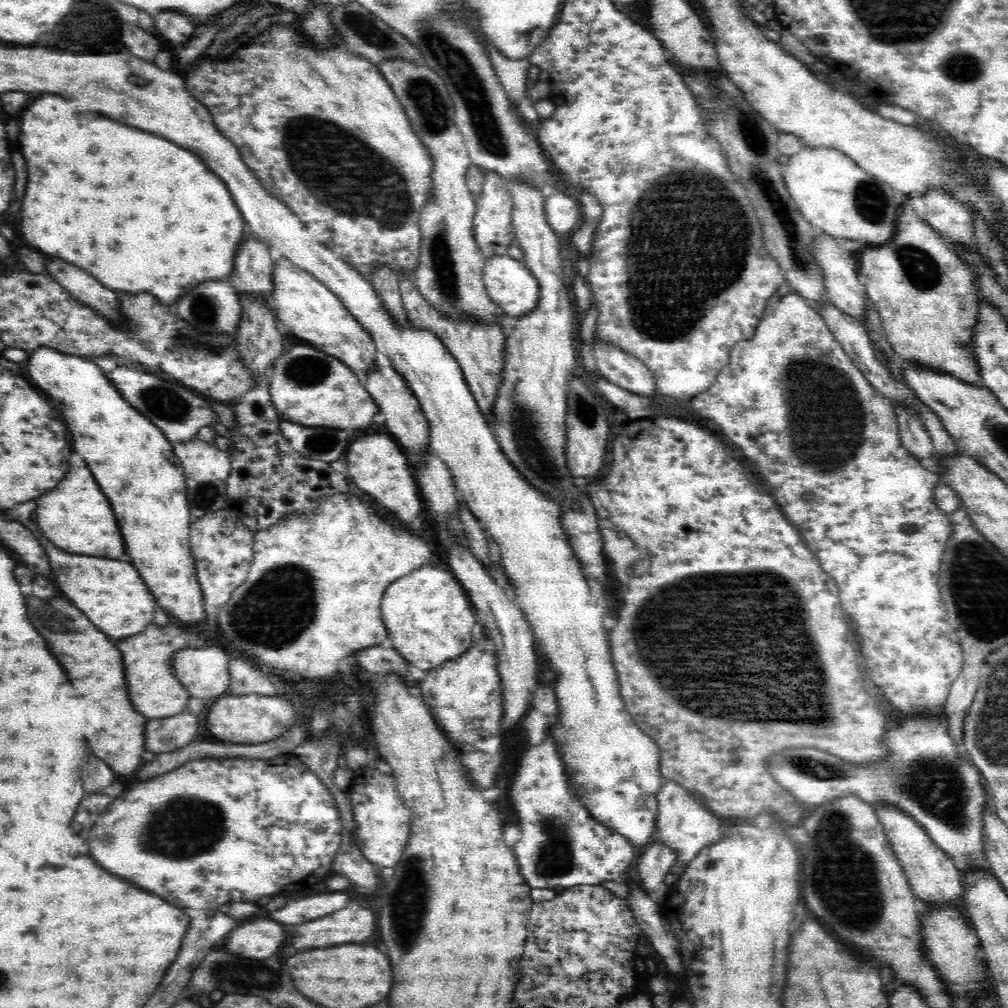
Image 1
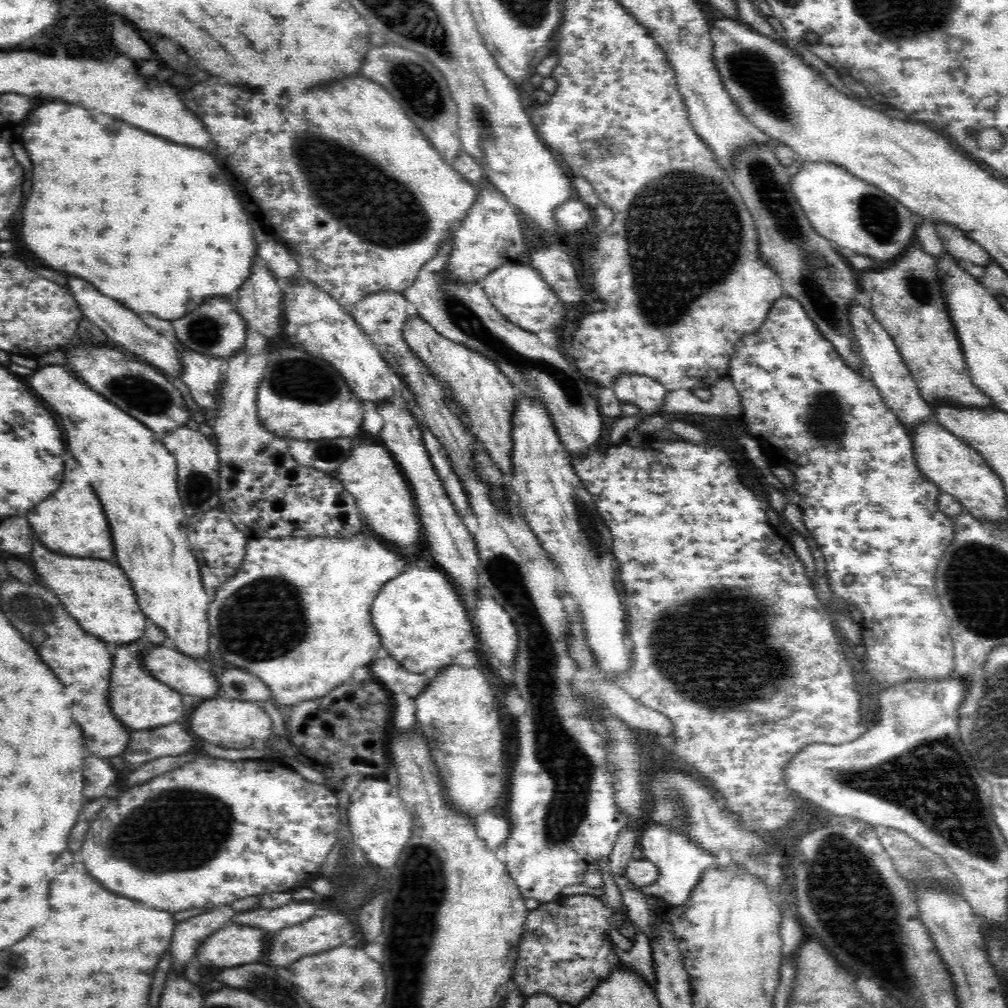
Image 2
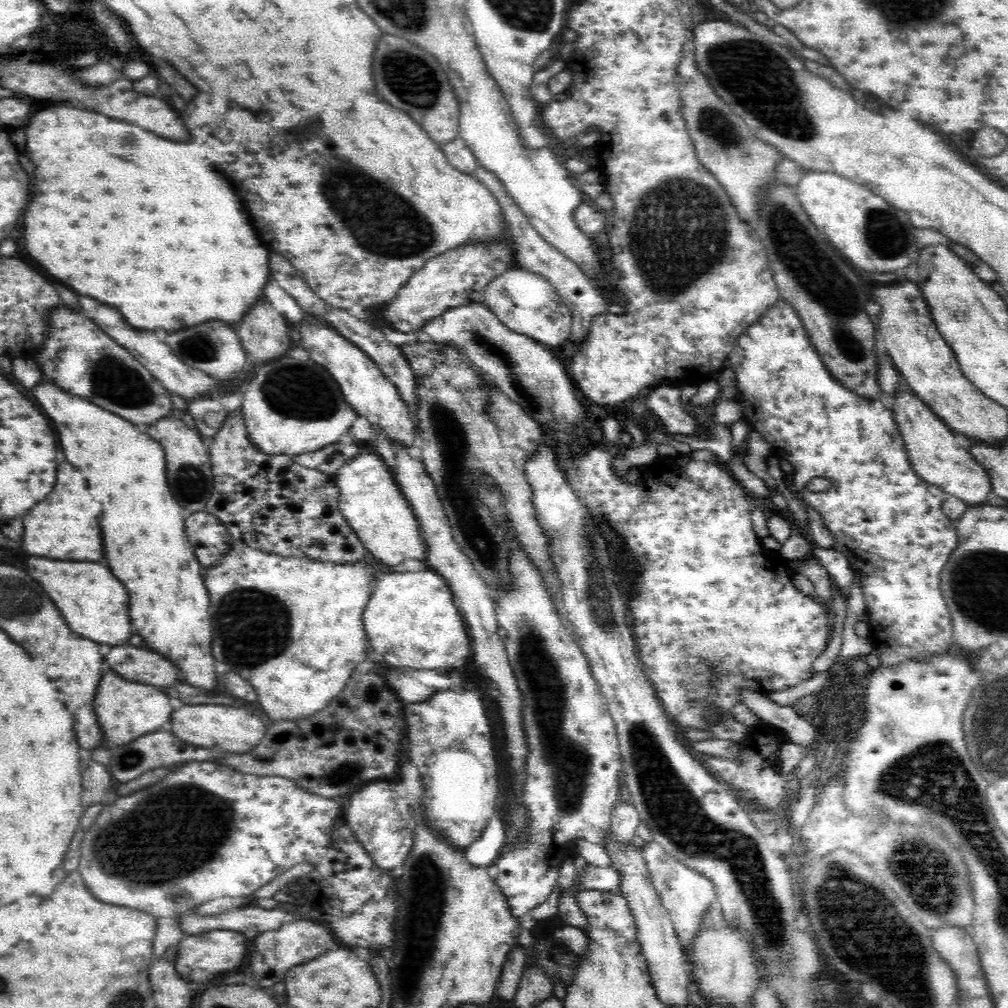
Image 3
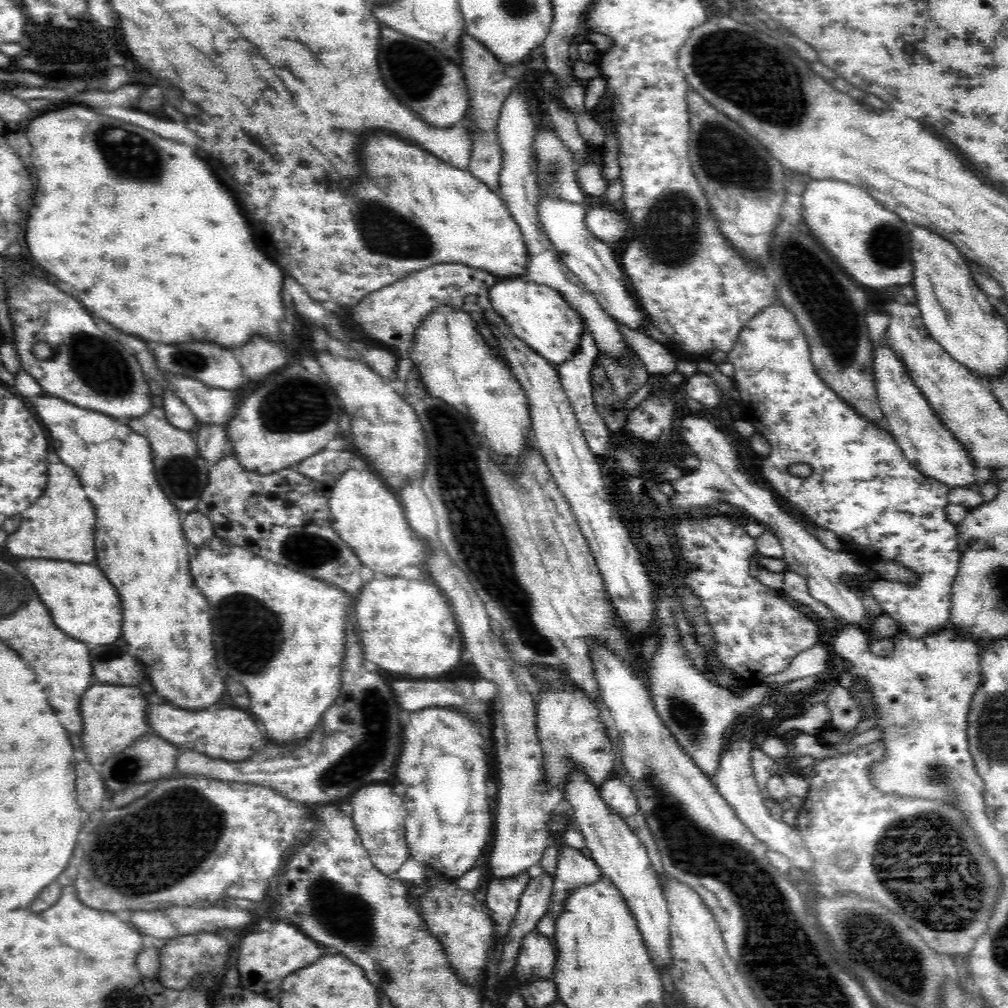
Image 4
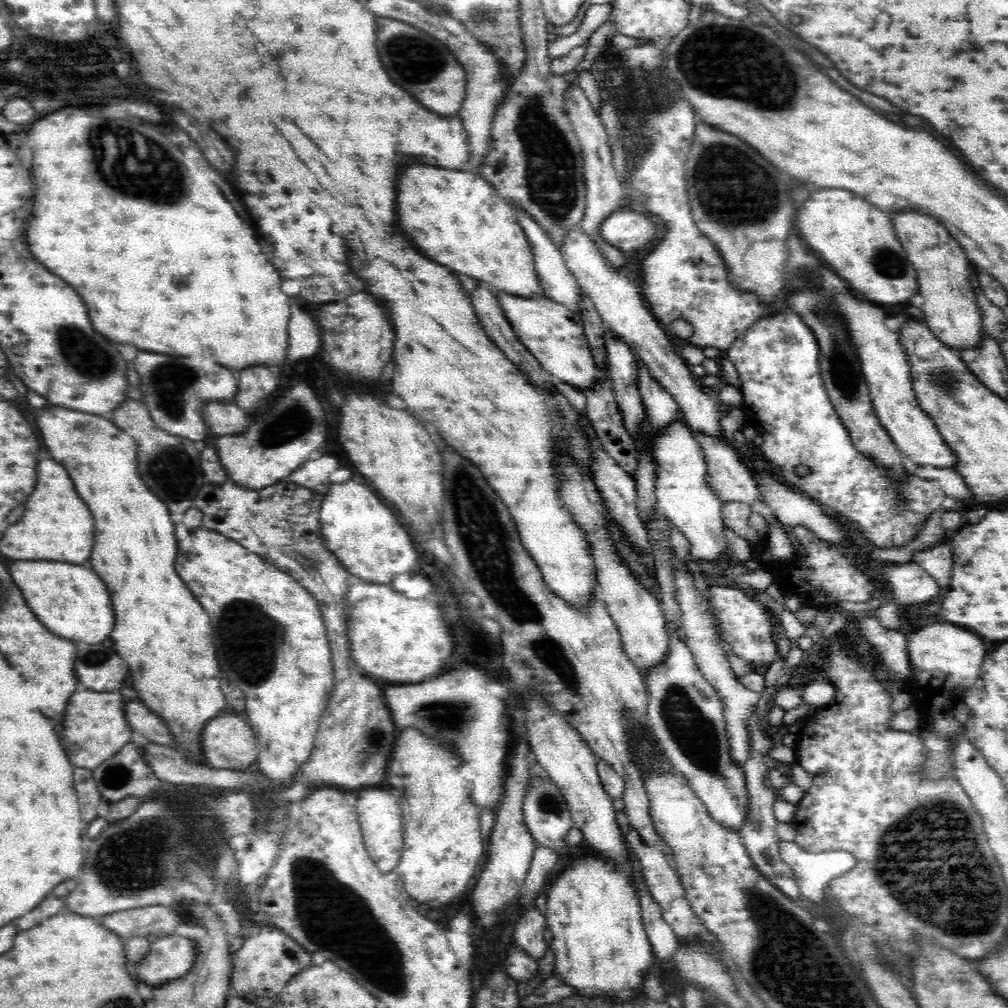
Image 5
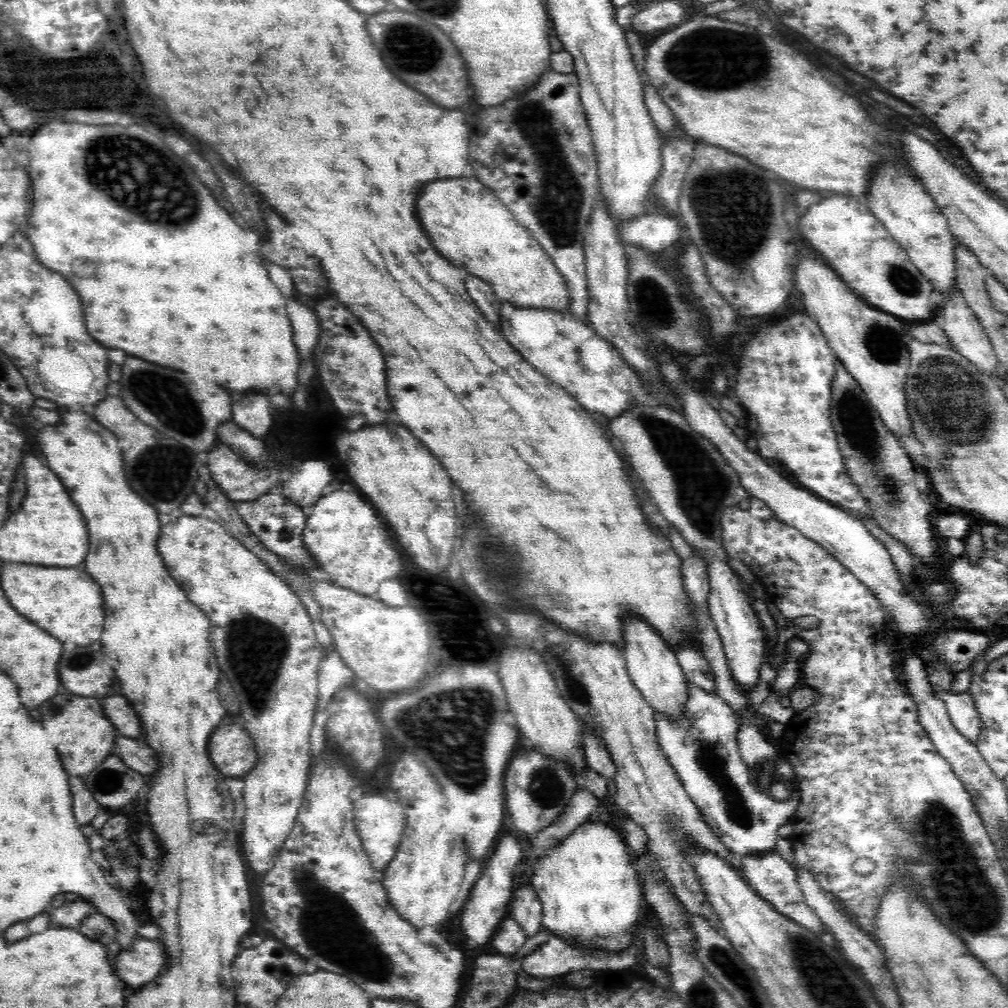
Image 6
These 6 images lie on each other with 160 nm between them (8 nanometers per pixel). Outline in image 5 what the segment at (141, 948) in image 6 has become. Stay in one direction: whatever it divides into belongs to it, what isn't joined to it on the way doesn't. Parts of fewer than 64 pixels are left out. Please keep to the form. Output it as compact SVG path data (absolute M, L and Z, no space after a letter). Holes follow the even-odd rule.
M158 936L150 952L136 964L138 978L146 984L164 984L186 976L196 962L195 940L182 936Z

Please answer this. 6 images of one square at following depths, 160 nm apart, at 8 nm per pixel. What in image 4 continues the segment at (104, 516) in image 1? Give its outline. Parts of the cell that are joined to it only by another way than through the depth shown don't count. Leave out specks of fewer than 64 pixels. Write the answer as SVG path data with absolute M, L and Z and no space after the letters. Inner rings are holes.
M66 464L48 466L48 488L46 492L24 512L24 520L16 534L10 536L6 548L14 556L24 558L54 558L72 562L92 562L94 560L94 526L96 512L82 488L74 470Z

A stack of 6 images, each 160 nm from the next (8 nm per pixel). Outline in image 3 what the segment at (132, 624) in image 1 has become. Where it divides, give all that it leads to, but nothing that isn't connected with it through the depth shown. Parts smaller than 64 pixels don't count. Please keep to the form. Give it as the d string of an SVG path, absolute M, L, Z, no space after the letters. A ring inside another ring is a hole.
M32 556L28 562L28 574L42 584L52 602L60 608L68 626L94 642L100 644L126 644L134 636L134 628L130 628L130 606L126 588L122 582L110 572L110 568L94 562L66 562L66 560L50 560Z

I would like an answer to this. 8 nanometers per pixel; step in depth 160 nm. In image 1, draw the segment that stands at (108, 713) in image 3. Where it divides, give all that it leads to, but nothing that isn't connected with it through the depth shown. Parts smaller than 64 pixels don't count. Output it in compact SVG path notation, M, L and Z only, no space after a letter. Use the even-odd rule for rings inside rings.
M172 621L166 626L156 626L154 622L150 628L145 628L138 636L120 639L118 648L124 656L124 674L128 678L132 704L138 712L148 718L166 718L184 712L190 693L184 689L182 683L174 676L170 660L174 652L182 648L204 648L210 646L210 638L204 632L194 632L194 629L178 628Z

